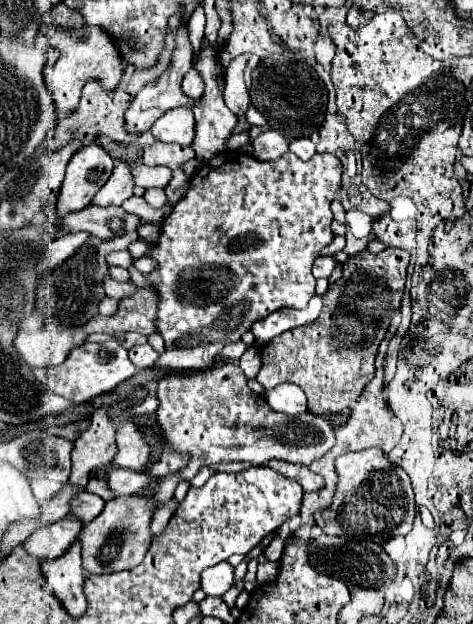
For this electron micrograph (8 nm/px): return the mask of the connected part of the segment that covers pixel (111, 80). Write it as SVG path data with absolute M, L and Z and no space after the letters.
M84 25L82 29L68 33L68 31L60 31L56 27L48 27L46 35L48 35L50 49L56 49L60 53L54 63L48 63L44 67L44 79L46 79L48 91L52 93L52 99L54 99L58 111L72 113L80 103L82 87L92 79L100 81L102 87L106 87L106 89L114 89L120 83L124 63L120 59L116 45L112 43L110 35L104 29Z

